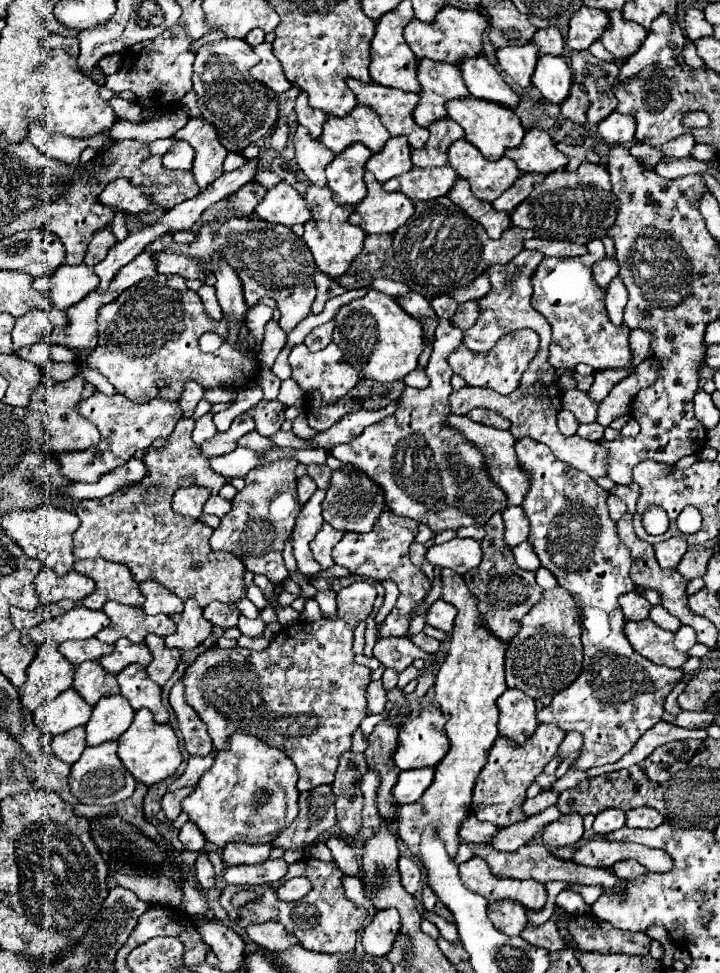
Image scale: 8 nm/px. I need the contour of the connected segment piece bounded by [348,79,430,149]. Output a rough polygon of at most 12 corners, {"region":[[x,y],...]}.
{"region":[[348,79],[358,105],[392,137],[422,149],[430,133],[412,117],[420,95]]}

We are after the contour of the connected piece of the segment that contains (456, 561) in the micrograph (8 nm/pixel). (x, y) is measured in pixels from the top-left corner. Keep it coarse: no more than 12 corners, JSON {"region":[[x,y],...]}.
{"region":[[476,539],[432,545],[428,561],[460,575],[478,567],[482,549]]}

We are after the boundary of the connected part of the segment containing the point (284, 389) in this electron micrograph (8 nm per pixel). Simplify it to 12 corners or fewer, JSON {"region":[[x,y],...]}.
{"region":[[286,379],[280,387],[278,401],[286,407],[302,405],[306,391]]}

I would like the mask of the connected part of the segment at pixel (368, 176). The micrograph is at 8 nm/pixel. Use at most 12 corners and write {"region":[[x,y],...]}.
{"region":[[364,173],[366,199],[350,223],[394,233],[414,215],[414,203],[388,193]]}

